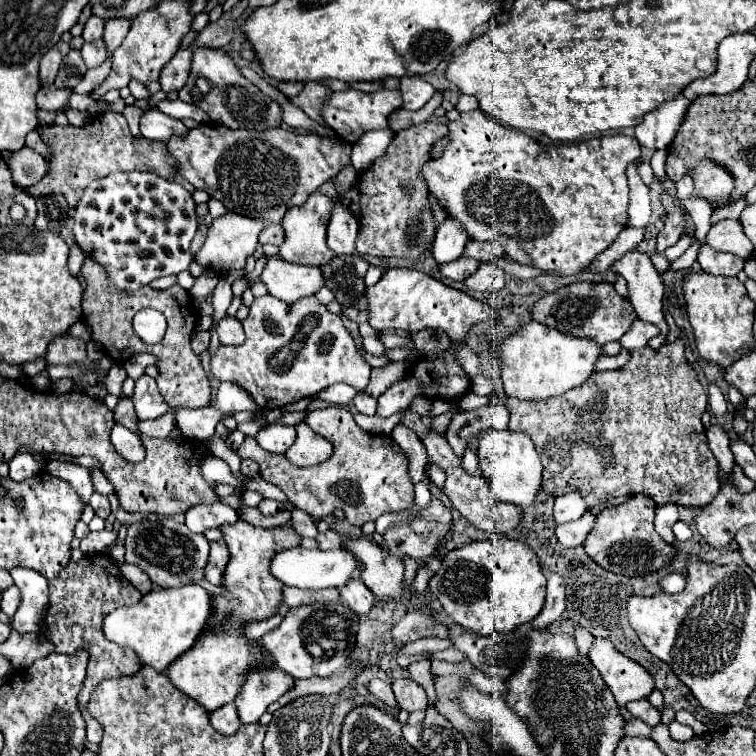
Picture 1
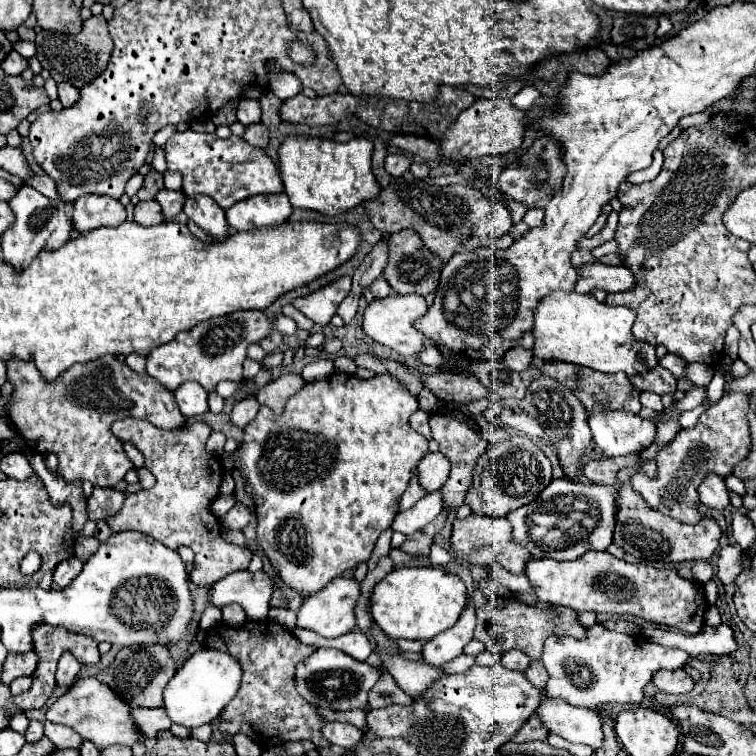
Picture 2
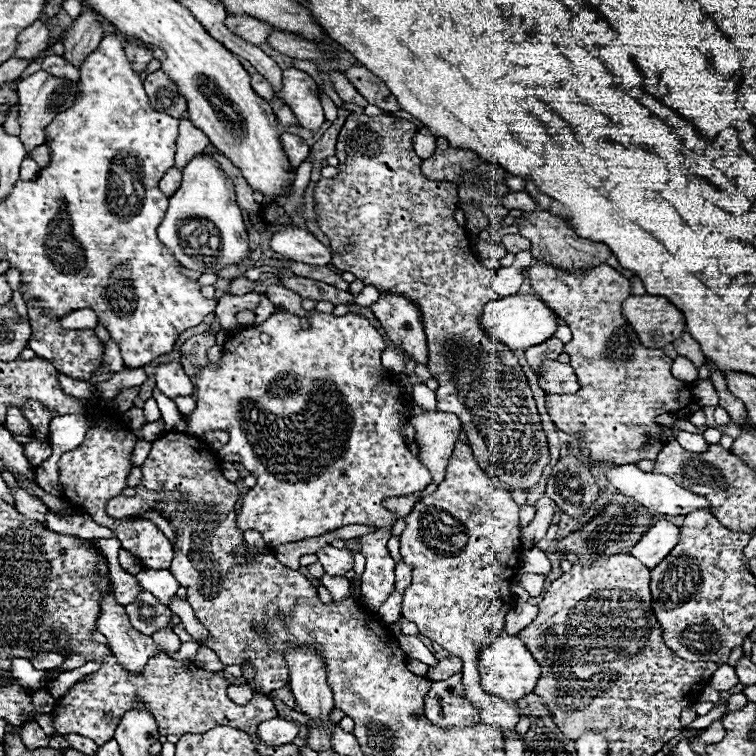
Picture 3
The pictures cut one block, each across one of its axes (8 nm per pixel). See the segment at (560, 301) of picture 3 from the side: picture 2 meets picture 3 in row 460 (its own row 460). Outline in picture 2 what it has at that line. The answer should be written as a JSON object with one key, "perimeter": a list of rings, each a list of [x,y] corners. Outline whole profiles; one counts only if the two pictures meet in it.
{"perimeter":[[[626,456],[620,460],[610,460],[610,458],[590,460],[584,464],[582,474],[594,484],[616,484],[618,470],[622,470],[626,466],[634,466],[638,460],[640,460],[638,456]]]}

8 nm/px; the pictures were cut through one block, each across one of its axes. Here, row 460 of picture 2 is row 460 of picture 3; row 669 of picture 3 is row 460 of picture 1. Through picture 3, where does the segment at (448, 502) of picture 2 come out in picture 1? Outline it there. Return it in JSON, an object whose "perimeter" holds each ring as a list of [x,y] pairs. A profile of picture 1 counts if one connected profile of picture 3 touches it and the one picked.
{"perimeter":[[[466,448],[464,456],[462,456],[462,466],[464,466],[464,470],[466,470],[468,474],[476,474],[476,472],[478,472],[478,456],[476,456],[474,450]]]}

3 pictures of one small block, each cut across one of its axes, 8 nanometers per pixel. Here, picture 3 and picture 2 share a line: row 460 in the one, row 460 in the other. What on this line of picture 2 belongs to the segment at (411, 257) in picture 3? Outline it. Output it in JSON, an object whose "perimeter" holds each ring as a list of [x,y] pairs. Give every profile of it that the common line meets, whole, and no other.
{"perimeter":[[[516,434],[506,442],[490,444],[478,458],[474,468],[474,484],[466,496],[466,504],[474,514],[502,518],[520,506],[530,504],[552,480],[552,466],[546,454],[524,434]]]}

